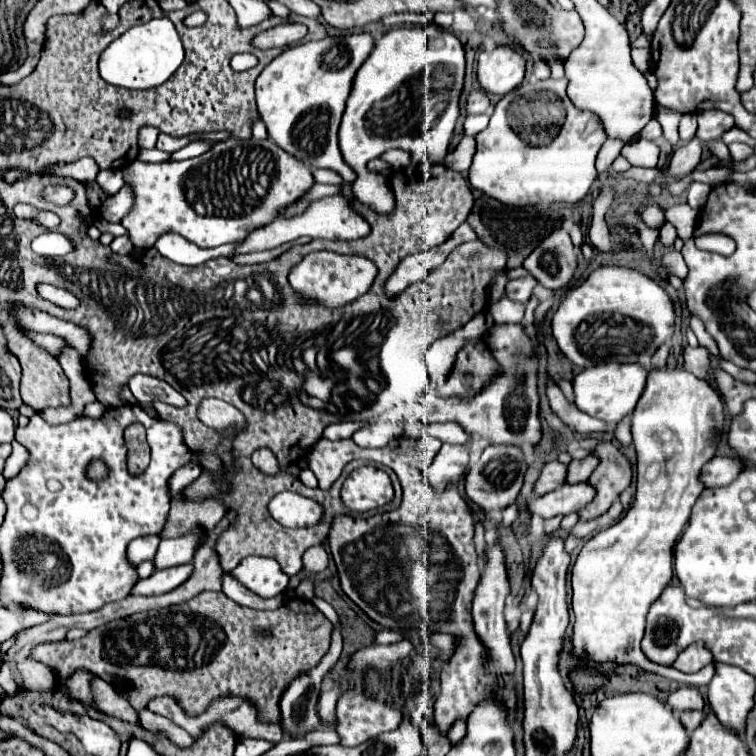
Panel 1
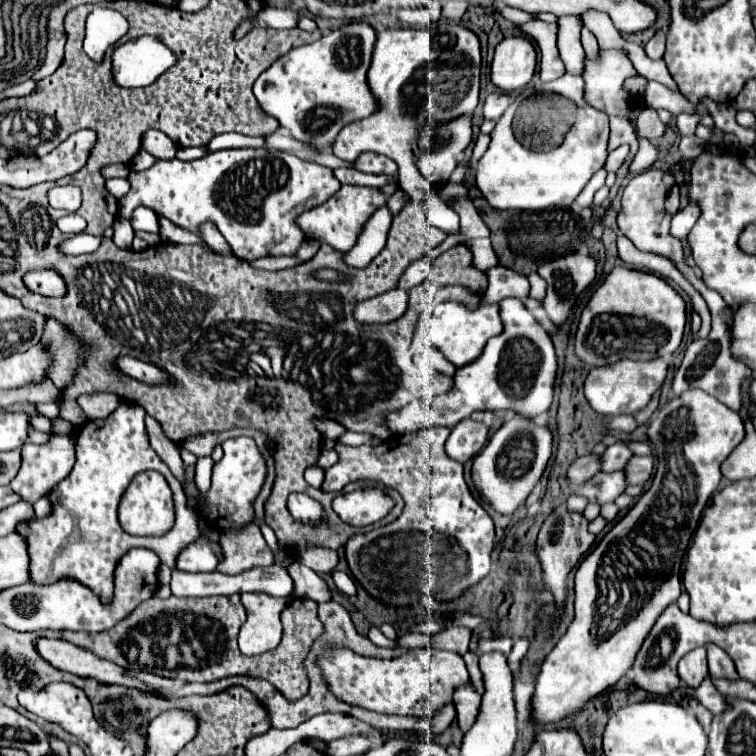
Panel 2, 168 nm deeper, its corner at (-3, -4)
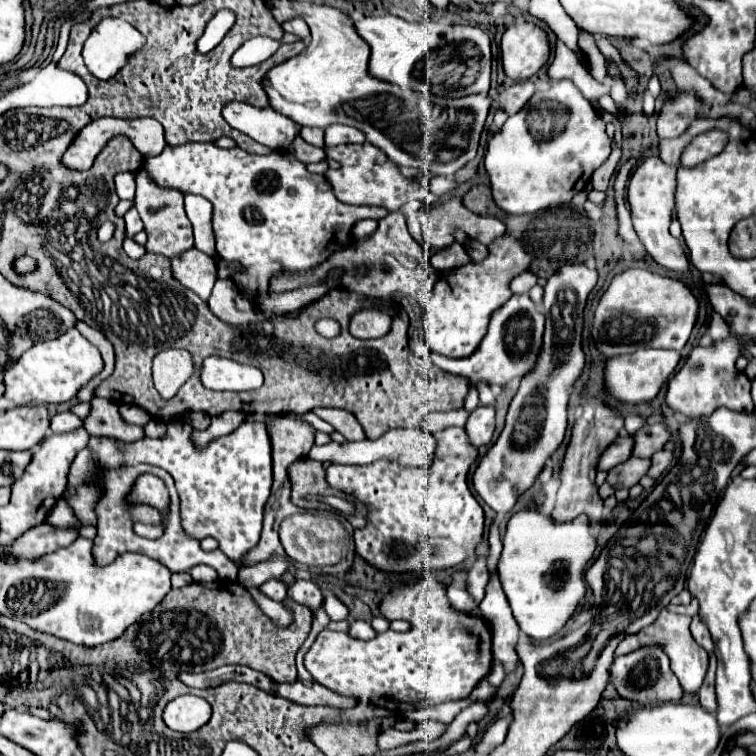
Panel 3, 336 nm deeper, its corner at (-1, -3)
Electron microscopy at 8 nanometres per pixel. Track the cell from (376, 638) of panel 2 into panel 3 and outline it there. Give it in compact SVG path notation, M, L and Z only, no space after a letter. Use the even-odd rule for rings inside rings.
M363 620L351 622L349 634L351 634L353 638L359 638L359 640L373 640L373 638L377 636L377 632L371 628L371 624L369 624L369 622L363 622Z

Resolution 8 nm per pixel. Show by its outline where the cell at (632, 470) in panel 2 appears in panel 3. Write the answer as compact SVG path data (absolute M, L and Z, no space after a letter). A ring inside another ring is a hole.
M659 450L659 452L655 452L655 454L651 456L651 466L649 466L649 470L647 470L647 476L659 480L659 478L663 476L663 472L667 472L667 468L671 466L671 462L673 462L673 452L669 452L669 450Z

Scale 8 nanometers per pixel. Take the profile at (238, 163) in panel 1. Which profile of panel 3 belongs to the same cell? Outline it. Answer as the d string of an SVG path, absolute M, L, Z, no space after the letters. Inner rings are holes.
M183 144L167 146L159 156L145 166L149 178L159 188L173 188L181 194L201 194L213 204L213 228L217 254L227 262L239 262L247 268L247 278L235 278L235 284L245 294L265 294L269 280L279 272L307 270L323 262L333 250L343 250L351 244L351 224L363 218L383 218L383 208L359 208L343 204L335 198L329 180L323 174L313 174L291 152L279 150L267 156L249 154L241 148L221 150L215 144Z

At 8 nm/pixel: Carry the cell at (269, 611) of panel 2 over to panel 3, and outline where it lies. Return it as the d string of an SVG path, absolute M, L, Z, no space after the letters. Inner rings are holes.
M269 580L269 582L259 586L259 592L265 594L267 598L279 602L279 600L283 600L287 596L287 586L283 582L279 582L279 580Z

